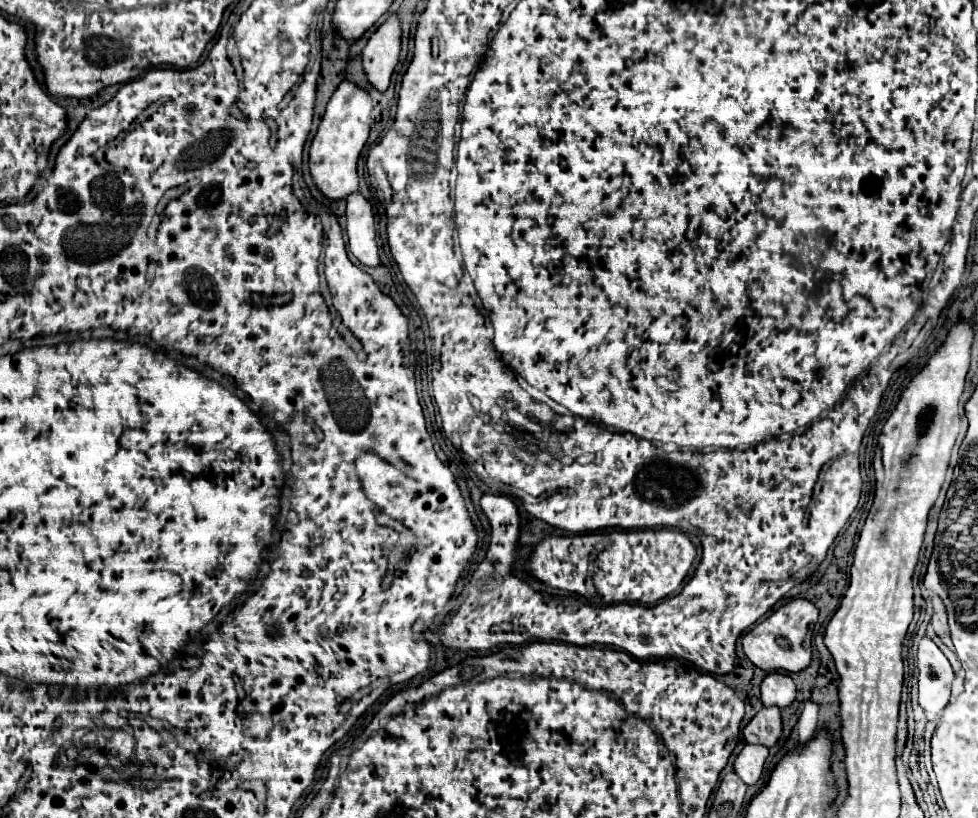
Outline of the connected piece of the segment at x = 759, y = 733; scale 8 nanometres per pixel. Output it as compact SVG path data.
M762 708L744 728L744 740L748 744L762 744L772 748L782 736L782 718L780 708Z

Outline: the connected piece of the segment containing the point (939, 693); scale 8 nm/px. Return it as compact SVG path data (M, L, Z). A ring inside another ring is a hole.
M922 638L918 646L918 702L926 712L942 710L950 700L950 684L954 680L952 666L940 648L930 640Z

